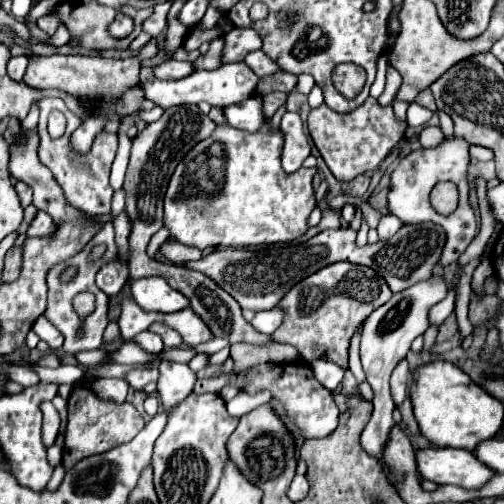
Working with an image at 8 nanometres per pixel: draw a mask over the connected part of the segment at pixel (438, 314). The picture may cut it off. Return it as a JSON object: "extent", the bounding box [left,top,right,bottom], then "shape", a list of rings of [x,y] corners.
{"extent":[429,291,455,325],"shape":[[[449,291],[449,295],[443,301],[439,301],[435,307],[431,307],[429,325],[441,325],[453,313],[453,307],[455,307],[455,295],[453,295],[453,291]]]}

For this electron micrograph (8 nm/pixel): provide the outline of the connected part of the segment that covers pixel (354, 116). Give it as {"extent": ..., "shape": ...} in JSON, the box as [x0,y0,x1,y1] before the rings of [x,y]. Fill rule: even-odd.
{"extent":[307,97,407,181],"shape":[[[369,97],[369,101],[365,101],[361,107],[349,113],[331,111],[323,103],[309,111],[307,127],[315,147],[319,149],[321,157],[325,159],[327,167],[331,169],[337,181],[351,181],[357,175],[379,167],[379,163],[391,153],[391,149],[405,137],[407,131],[407,123],[395,117],[393,103],[381,107],[373,97]]]}

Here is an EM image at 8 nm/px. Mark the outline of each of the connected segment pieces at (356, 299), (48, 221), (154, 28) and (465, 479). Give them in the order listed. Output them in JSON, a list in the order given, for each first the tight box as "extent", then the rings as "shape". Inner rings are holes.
[{"extent":[273,263,391,369],"shape":[[[333,263],[321,271],[309,275],[297,283],[279,305],[285,309],[285,319],[281,327],[273,333],[277,343],[293,345],[305,361],[331,359],[333,363],[347,369],[347,349],[349,339],[357,325],[363,323],[377,307],[391,299],[391,289],[385,279],[363,265],[353,263]]]},{"extent":[27,211,55,237],"shape":[[[39,211],[35,221],[27,229],[27,237],[51,237],[51,235],[55,235],[53,219],[45,211]]]},{"extent":[143,3,171,37],"shape":[[[163,3],[163,5],[155,5],[155,13],[143,23],[143,31],[149,33],[151,37],[159,35],[165,29],[165,21],[167,21],[167,11],[169,11],[171,3]]]},{"extent":[415,447,495,491],"shape":[[[427,447],[417,451],[415,457],[423,479],[437,485],[457,485],[471,491],[481,489],[495,475],[467,449]]]}]

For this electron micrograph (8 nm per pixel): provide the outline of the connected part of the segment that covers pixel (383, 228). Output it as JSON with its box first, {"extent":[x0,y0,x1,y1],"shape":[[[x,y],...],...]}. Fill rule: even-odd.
{"extent":[377,215,401,239],"shape":[[[387,215],[381,219],[381,223],[377,226],[379,239],[389,239],[397,233],[397,229],[401,229],[401,221],[395,215]]]}

